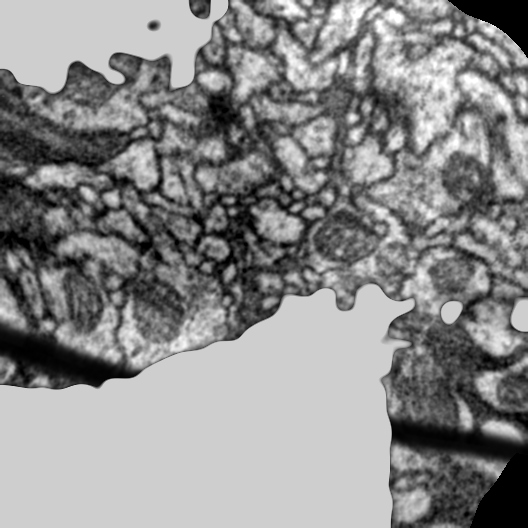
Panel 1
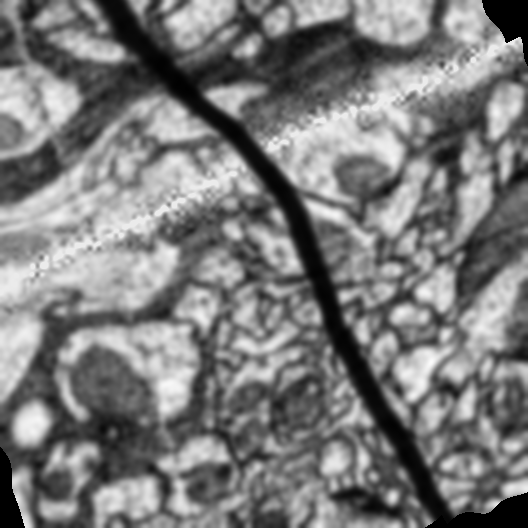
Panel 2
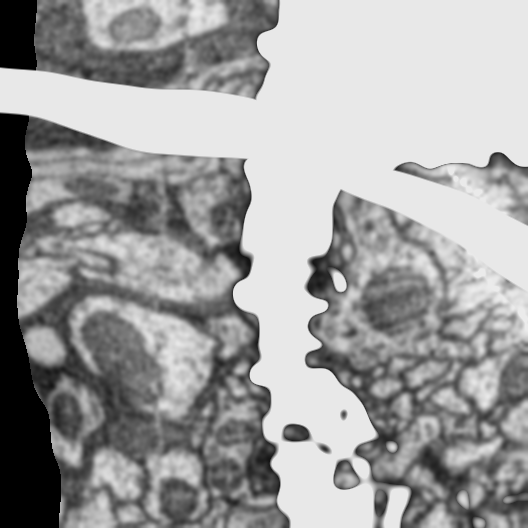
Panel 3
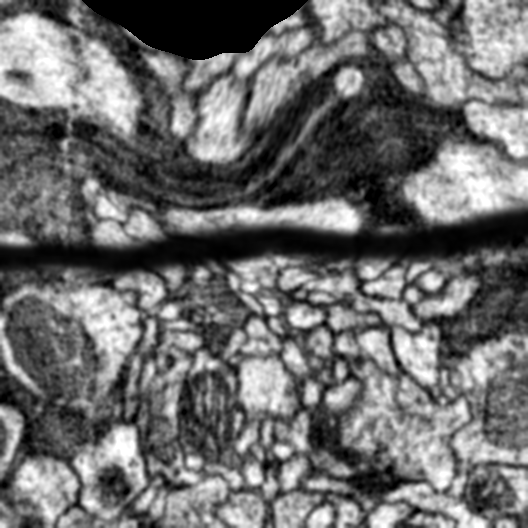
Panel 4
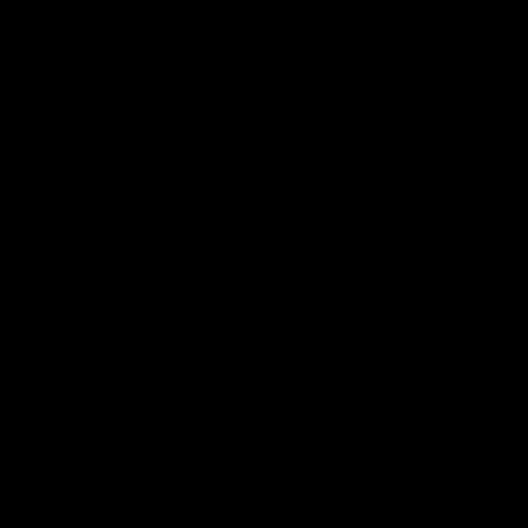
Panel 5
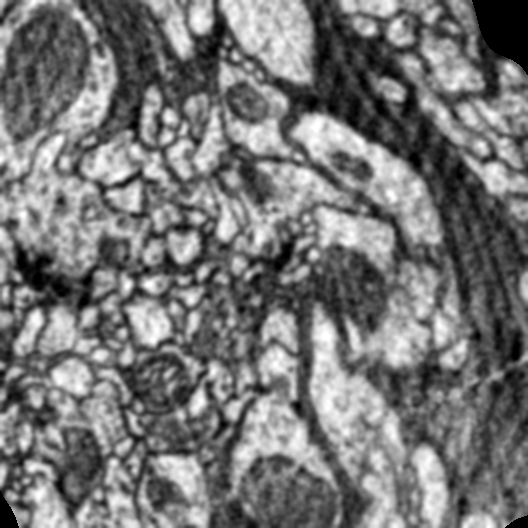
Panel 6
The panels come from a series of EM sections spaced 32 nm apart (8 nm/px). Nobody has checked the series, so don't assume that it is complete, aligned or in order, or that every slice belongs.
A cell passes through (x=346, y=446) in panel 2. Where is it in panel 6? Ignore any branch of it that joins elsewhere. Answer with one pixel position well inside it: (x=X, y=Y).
(x=71, y=375)

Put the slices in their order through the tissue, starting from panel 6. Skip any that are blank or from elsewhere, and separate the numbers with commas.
6, 4, 1, 3, 2

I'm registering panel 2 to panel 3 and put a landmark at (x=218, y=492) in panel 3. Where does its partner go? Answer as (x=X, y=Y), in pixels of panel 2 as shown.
(x=246, y=456)

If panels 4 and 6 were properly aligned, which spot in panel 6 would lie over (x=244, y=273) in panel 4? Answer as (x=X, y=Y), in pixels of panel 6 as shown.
(x=255, y=256)

